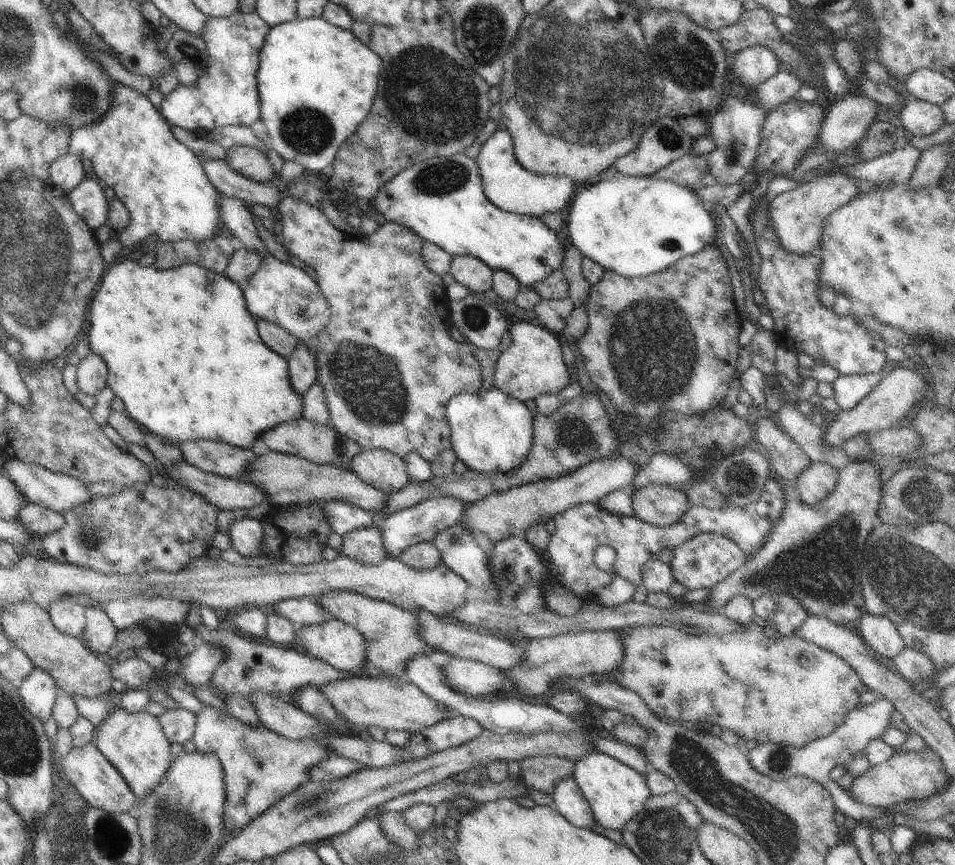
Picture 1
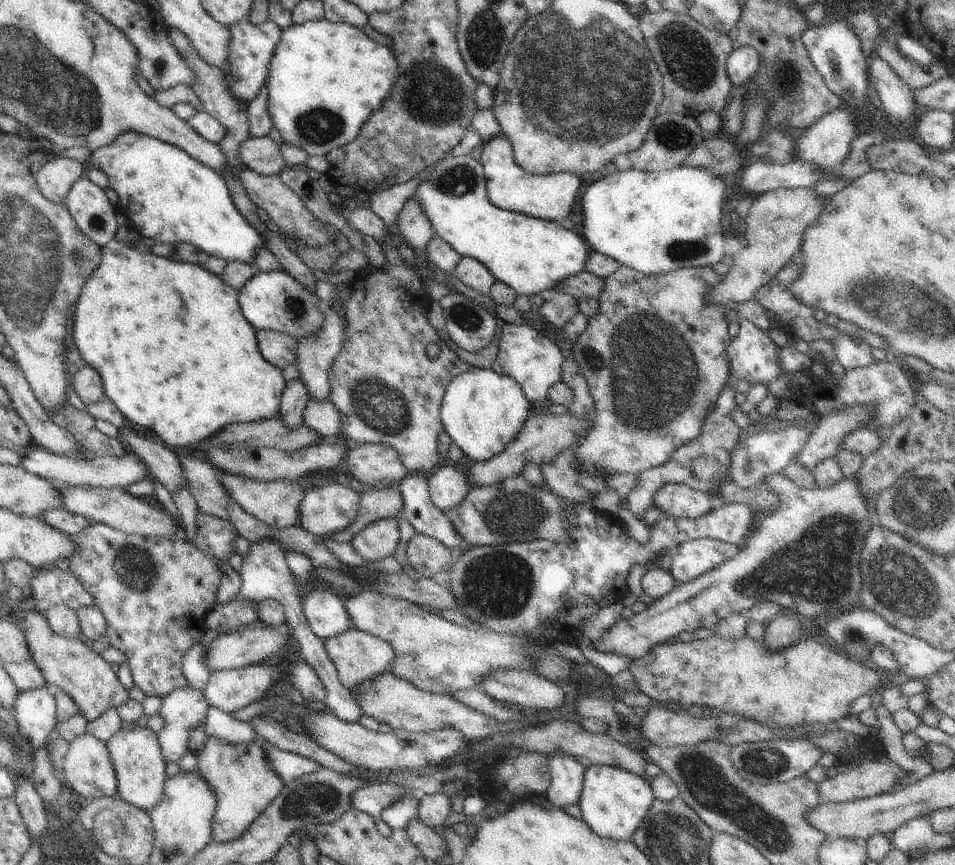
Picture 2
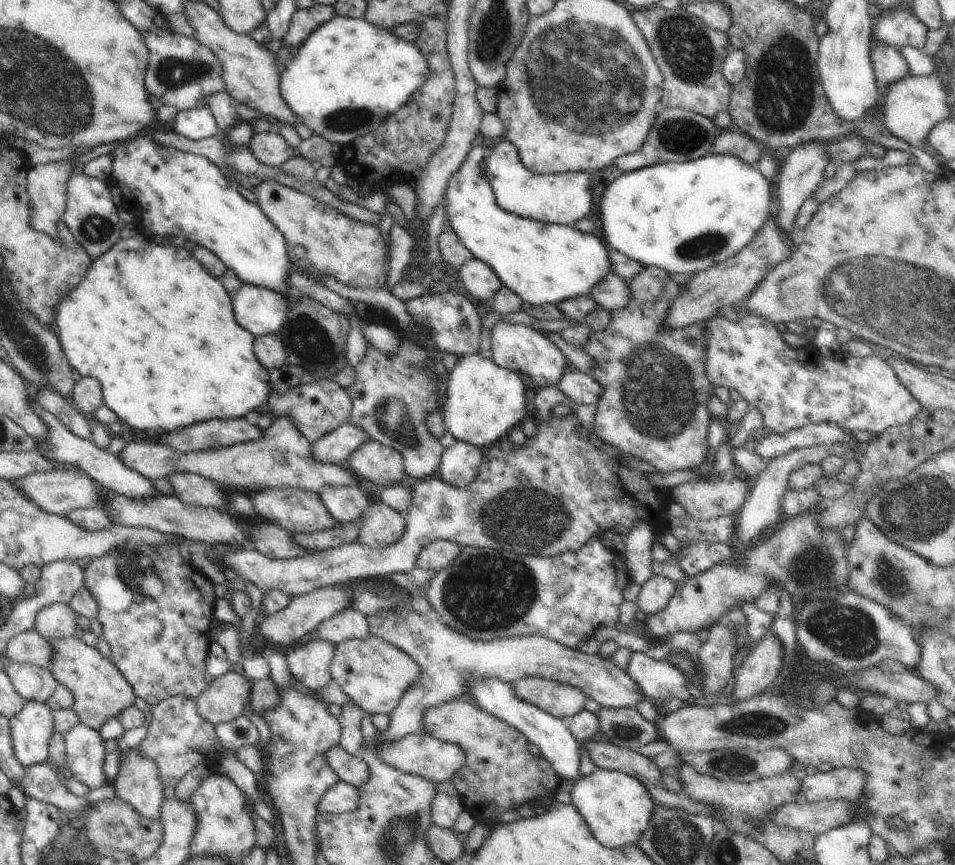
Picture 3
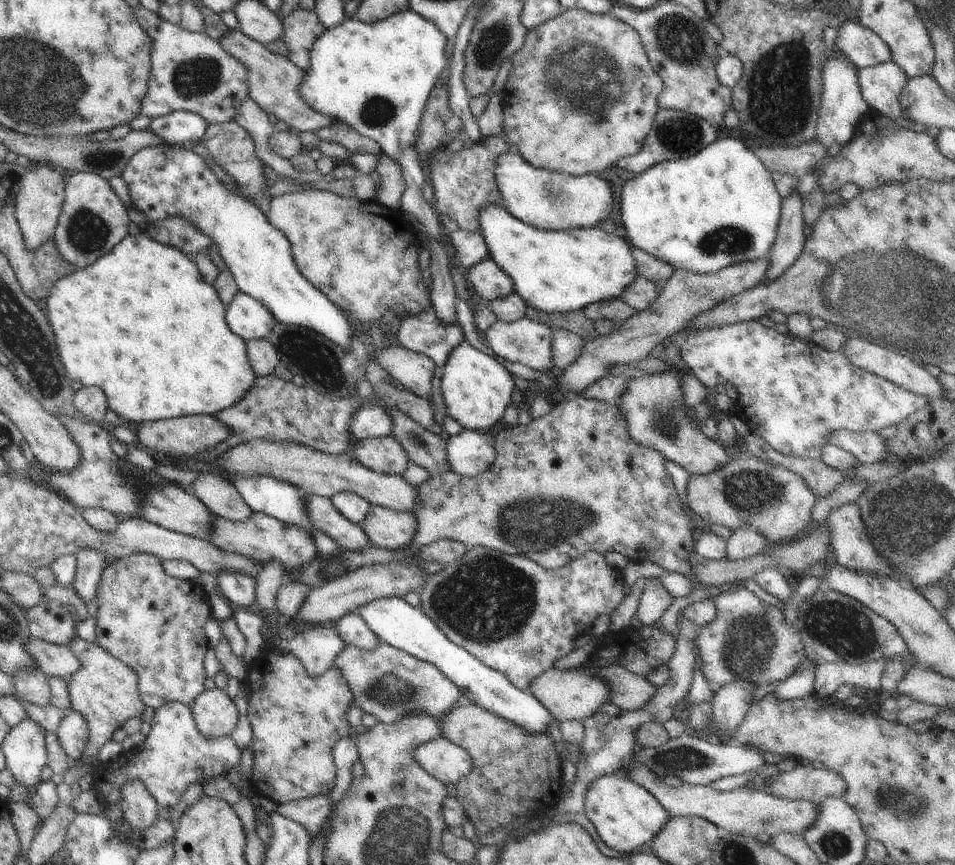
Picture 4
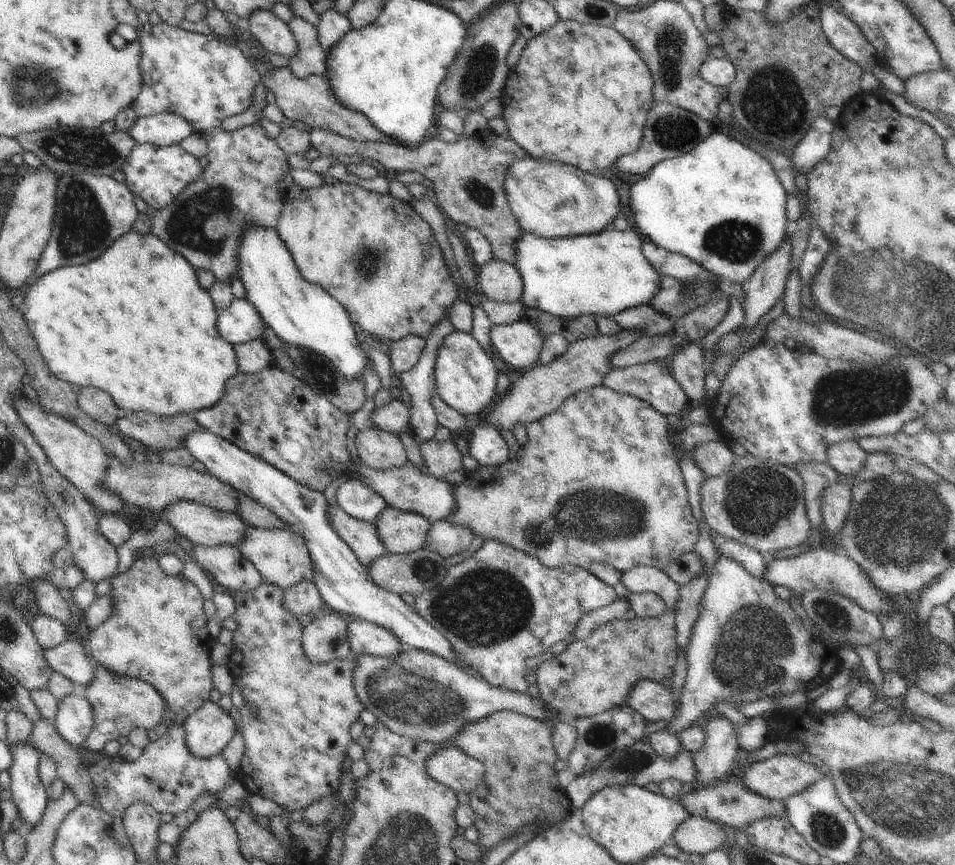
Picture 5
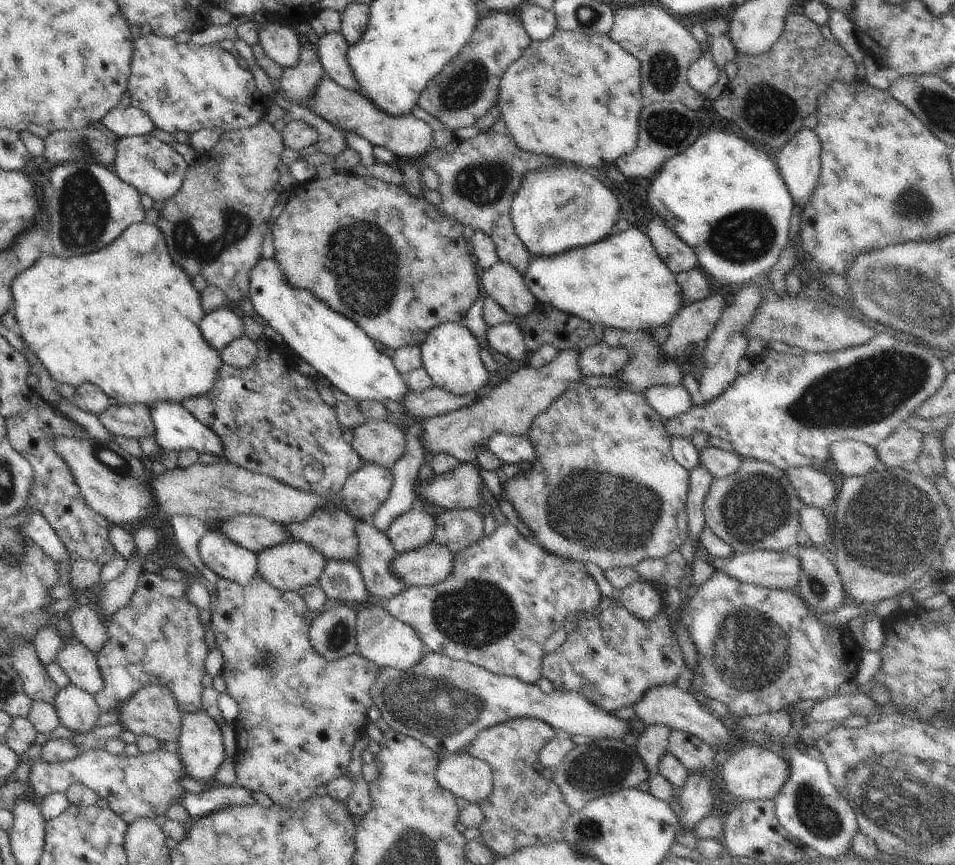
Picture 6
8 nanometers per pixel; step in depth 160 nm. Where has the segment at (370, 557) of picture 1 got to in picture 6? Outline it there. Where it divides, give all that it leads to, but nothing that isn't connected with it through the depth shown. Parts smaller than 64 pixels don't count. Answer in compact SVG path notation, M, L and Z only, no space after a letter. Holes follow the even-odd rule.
M412 506L394 519L385 530L396 552L417 549L433 540L435 518L422 508Z

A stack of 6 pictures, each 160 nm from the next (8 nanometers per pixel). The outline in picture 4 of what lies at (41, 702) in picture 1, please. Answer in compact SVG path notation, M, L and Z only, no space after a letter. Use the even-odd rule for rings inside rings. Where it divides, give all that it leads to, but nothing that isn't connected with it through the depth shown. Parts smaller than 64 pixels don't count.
M26 715L19 725L10 729L8 736L2 743L1 749L5 756L5 768L8 768L13 774L16 783L23 784L26 788L30 788L39 781L40 773L47 765L46 735L47 730Z

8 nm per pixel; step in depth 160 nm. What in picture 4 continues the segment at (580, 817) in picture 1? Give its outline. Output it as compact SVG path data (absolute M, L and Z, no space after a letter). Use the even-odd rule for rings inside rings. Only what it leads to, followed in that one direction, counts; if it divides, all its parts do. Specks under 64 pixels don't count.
M382 597L365 604L354 613L364 619L380 642L434 664L458 687L465 701L517 724L529 735L550 734L548 726L558 722L529 690L519 689L503 672L486 666L465 648L454 644L421 608L412 607L404 597Z

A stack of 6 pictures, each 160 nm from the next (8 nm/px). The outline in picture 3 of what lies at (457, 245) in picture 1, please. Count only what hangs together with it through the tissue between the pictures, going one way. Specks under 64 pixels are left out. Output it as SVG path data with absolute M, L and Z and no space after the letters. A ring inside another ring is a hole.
M477 146L466 155L464 162L450 175L448 179L442 204L446 210L446 224L462 241L462 244L492 268L494 274L512 292L533 305L561 303L566 299L577 296L587 296L590 289L600 282L611 270L609 248L604 244L599 234L592 234L576 230L570 225L543 223L517 214L505 211L496 204L493 188L483 175L483 164L487 155L487 147Z

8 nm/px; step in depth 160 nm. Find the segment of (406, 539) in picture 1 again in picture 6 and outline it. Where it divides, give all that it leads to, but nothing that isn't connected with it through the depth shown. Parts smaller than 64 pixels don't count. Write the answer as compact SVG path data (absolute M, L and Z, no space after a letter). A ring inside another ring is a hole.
M496 433L486 441L485 446L506 464L520 464L524 461L534 464L535 462L533 444L527 436Z

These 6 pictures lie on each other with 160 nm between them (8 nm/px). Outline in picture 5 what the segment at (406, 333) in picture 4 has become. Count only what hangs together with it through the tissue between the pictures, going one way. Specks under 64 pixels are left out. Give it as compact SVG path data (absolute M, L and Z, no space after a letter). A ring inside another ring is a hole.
M408 335L389 345L391 347L389 354L391 370L393 374L399 376L401 373L412 370L418 364L425 349L426 340L418 335Z

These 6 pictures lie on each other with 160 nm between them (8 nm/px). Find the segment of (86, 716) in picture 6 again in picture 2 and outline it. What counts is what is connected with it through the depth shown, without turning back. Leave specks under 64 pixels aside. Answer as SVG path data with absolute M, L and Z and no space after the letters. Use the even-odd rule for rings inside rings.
M86 732L69 743L61 768L67 783L86 800L92 801L103 796L117 798L117 776L106 743L98 740L93 734Z

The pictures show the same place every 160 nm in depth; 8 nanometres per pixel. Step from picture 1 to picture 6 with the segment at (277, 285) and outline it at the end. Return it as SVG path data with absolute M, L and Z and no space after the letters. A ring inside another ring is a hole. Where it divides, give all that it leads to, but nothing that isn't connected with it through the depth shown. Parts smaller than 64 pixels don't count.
M222 307L208 313L200 322L206 342L217 351L224 350L234 340L246 337L242 314L232 307Z

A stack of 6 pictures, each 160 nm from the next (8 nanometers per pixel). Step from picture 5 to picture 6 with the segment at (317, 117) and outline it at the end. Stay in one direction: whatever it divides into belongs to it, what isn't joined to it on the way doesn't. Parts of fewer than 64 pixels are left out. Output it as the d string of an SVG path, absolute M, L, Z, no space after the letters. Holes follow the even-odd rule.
M324 75L318 83L317 89L305 104L316 116L322 117L344 133L354 133L373 144L382 146L400 159L402 162L416 162L434 147L433 128L412 113L401 117L391 117L382 112L358 91L344 88L336 84L328 75Z

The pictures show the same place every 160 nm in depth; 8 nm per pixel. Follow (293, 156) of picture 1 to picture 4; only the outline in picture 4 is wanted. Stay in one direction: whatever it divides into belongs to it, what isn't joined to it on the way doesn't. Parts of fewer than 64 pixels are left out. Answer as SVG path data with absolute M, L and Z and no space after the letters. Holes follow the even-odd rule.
M413 9L389 16L376 24L368 24L356 18L346 17L340 24L325 31L315 40L310 51L310 66L305 72L303 81L297 91L304 102L316 112L335 117L338 121L348 124L352 130L356 130L362 136L368 136L376 140L381 146L382 152L392 159L400 162L402 176L406 181L406 188L400 199L400 216L411 214L424 228L425 233L420 233L424 238L431 258L428 272L432 277L431 300L434 303L438 318L444 324L452 324L456 319L456 306L454 299L454 281L450 274L449 258L444 253L442 224L434 207L426 202L422 195L422 183L427 179L426 167L419 160L413 144L417 142L418 127L422 113L425 111L427 100L434 85L440 80L440 74L446 66L446 59L450 54L451 46L447 42L444 33L432 21L426 20Z

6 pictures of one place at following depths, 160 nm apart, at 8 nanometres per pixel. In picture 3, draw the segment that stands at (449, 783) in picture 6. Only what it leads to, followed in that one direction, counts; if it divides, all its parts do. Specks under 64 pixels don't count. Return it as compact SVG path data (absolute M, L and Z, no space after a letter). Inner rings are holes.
M426 733L409 734L392 742L380 743L377 754L388 766L421 776L433 783L450 779L465 763L465 752L459 744L435 739Z

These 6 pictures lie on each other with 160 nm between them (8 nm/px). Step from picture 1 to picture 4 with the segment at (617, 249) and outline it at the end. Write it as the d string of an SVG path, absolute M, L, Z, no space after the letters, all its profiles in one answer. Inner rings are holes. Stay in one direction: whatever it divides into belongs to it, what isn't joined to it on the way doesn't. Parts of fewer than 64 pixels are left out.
M722 138L703 148L698 154L687 159L662 161L649 168L646 172L632 178L630 182L624 184L622 194L620 194L620 216L622 216L622 226L626 230L626 238L630 244L654 255L658 260L670 263L675 269L684 269L695 273L713 273L723 268L757 259L768 254L774 244L778 223L781 217L782 200L778 194L775 182L772 180L771 172L765 164L742 143L734 138Z

